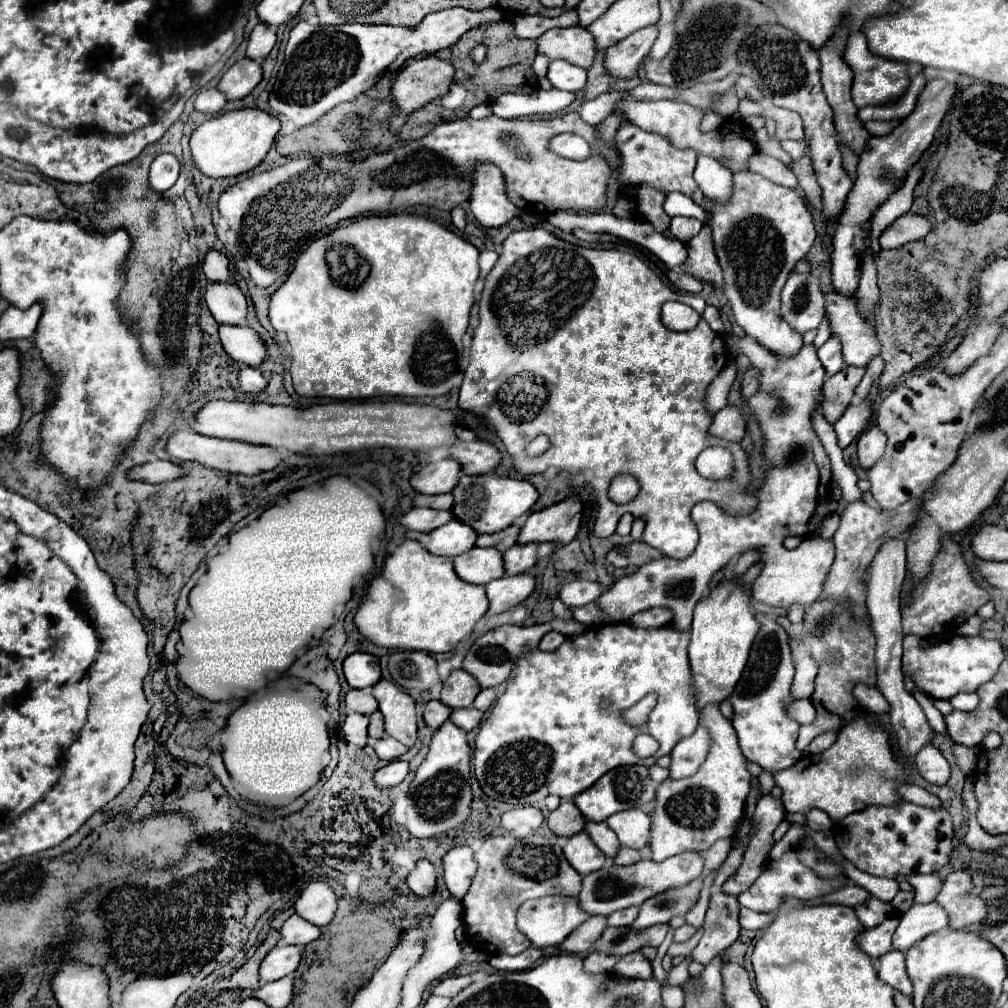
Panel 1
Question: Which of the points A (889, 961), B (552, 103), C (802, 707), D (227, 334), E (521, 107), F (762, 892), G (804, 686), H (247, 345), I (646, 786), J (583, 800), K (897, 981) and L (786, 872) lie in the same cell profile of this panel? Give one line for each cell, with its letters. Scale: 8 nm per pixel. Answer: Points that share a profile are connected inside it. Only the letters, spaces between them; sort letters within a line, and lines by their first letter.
A K
B E
C
D H
F L
G
I J

